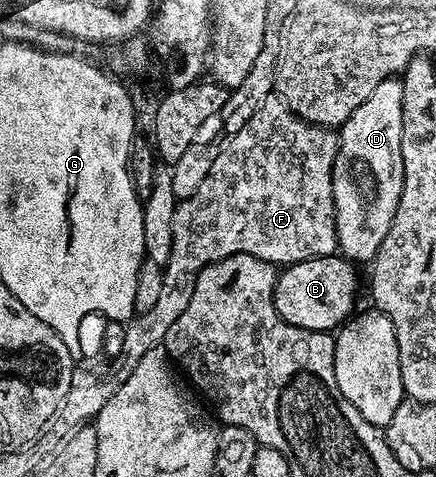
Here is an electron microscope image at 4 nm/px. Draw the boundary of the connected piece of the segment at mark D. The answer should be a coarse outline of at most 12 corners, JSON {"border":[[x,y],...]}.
{"border":[[402,79],[338,129],[338,251],[374,261],[403,189]]}

